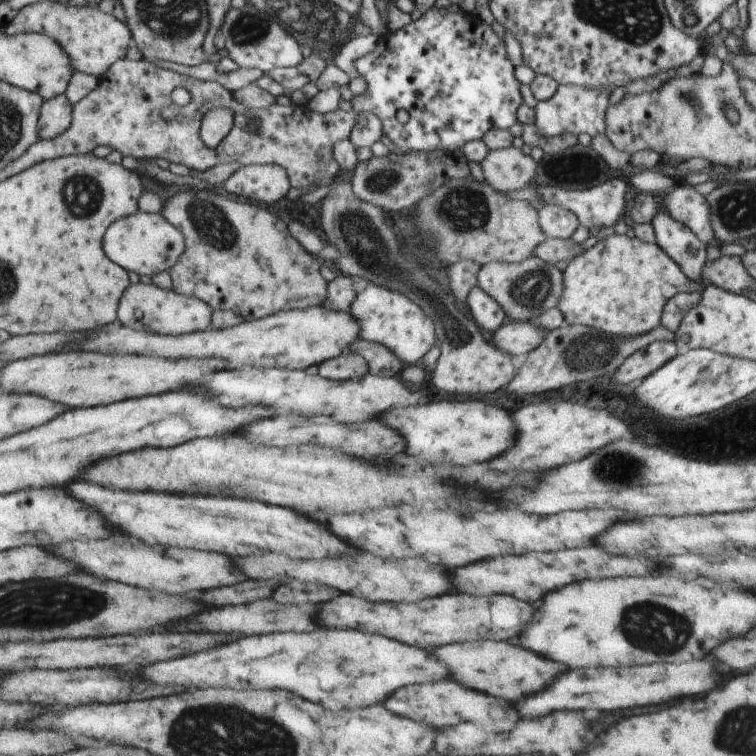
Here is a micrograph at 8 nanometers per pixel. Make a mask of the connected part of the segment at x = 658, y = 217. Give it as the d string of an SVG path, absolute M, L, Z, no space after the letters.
M666 211L654 215L651 223L655 230L656 244L681 265L690 280L701 283L706 246L697 233Z

